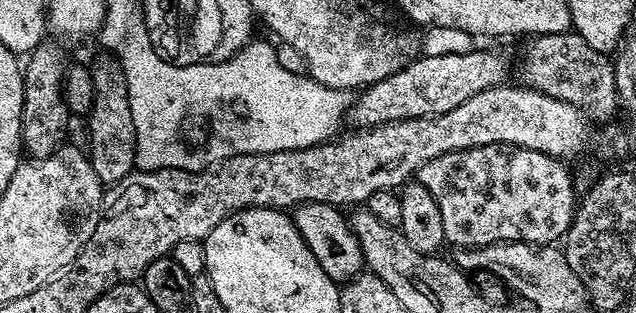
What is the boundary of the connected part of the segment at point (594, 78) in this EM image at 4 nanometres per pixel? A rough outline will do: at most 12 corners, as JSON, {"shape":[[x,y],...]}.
{"shape":[[542,33],[515,77],[594,122],[619,113],[613,61],[578,33]]}

